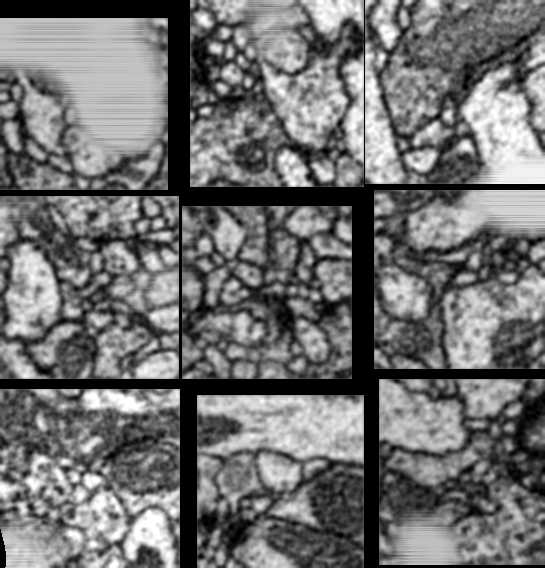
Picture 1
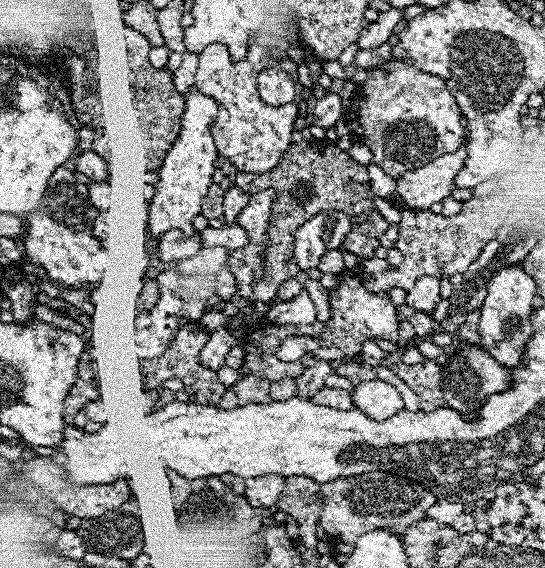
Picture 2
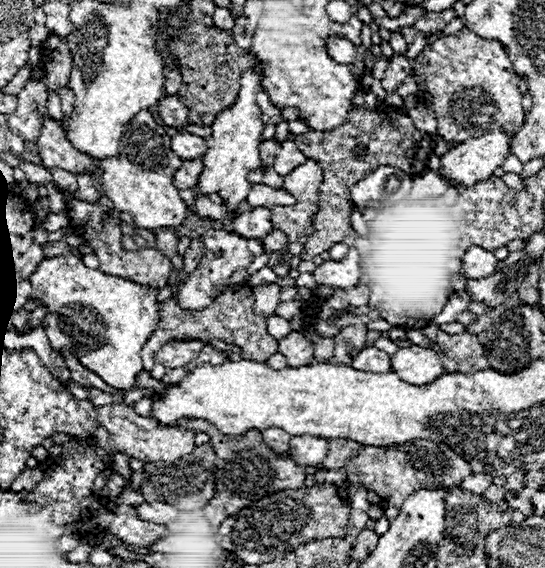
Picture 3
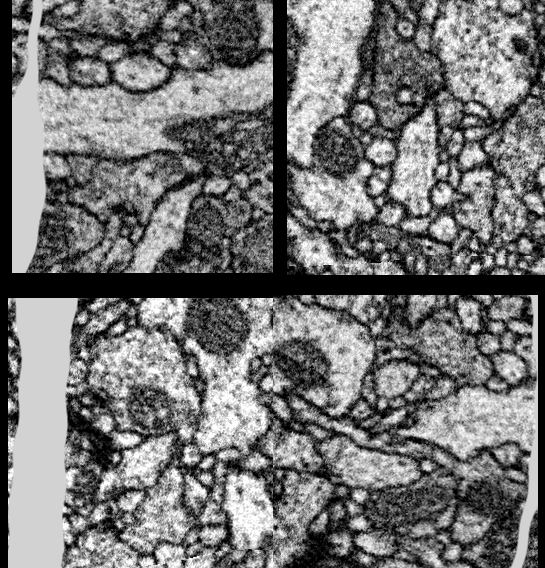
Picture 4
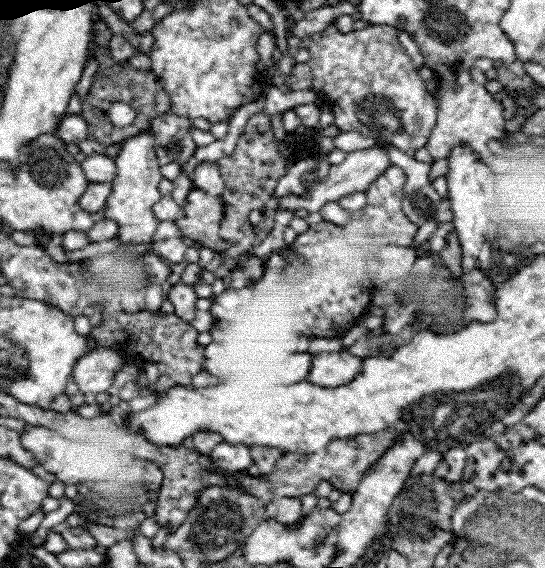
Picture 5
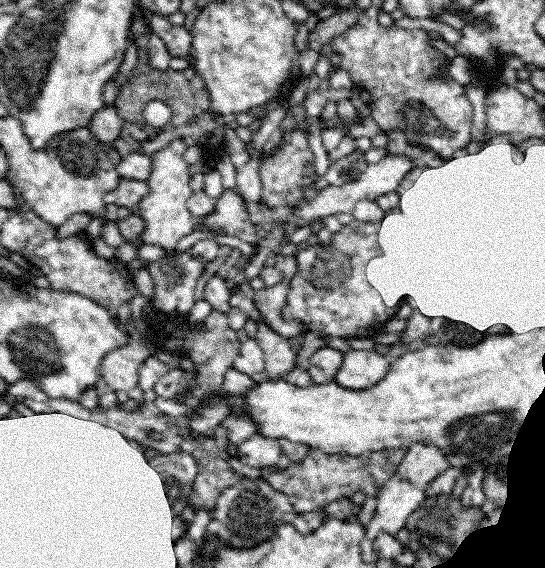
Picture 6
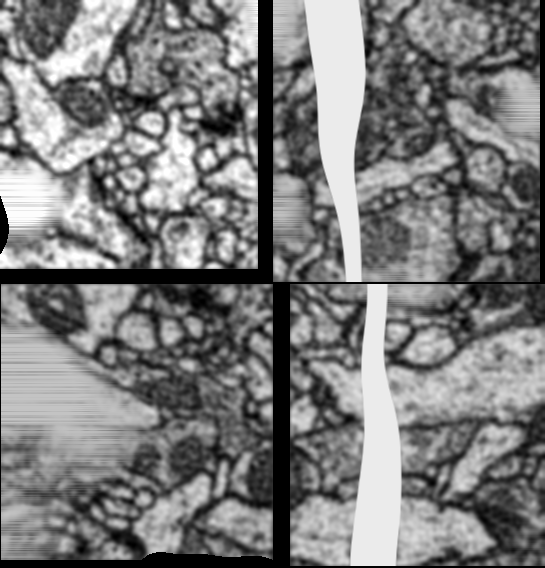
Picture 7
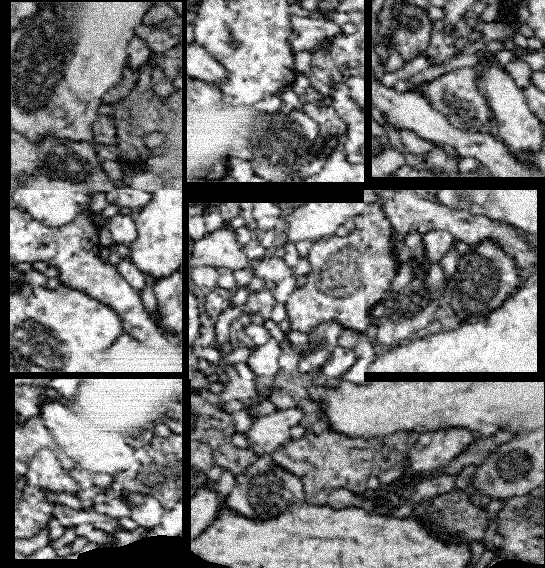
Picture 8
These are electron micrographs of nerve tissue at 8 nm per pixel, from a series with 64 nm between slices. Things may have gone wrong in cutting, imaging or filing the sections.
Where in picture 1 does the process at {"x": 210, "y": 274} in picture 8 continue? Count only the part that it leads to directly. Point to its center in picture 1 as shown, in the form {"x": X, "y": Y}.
{"x": 326, "y": 247}

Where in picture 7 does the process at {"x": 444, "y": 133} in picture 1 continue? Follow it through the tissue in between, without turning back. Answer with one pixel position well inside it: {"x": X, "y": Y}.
{"x": 117, "y": 74}

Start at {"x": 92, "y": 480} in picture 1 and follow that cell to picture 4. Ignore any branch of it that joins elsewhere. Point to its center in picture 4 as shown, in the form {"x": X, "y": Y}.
{"x": 216, "y": 187}

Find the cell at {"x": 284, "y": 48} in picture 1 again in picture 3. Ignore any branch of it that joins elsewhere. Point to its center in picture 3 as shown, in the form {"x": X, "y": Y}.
{"x": 342, "y": 50}

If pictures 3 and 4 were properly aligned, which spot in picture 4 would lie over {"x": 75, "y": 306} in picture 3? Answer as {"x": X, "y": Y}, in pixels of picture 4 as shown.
{"x": 295, "y": 344}

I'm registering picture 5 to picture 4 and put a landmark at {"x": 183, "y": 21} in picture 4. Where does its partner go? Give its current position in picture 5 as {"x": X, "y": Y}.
{"x": 377, "y": 314}

